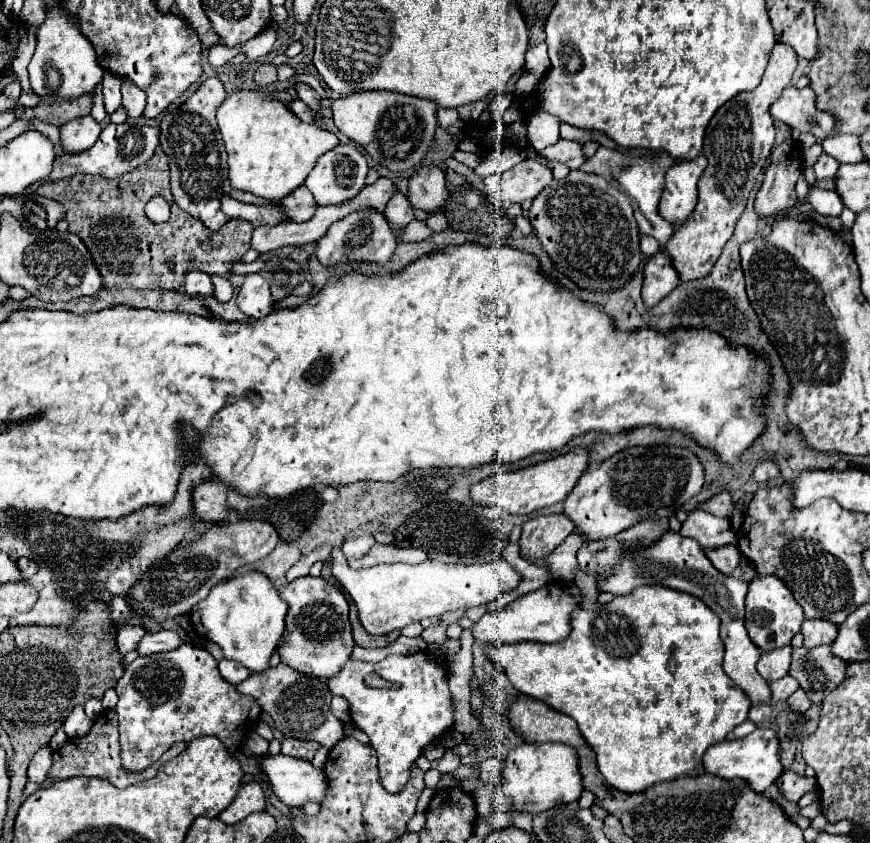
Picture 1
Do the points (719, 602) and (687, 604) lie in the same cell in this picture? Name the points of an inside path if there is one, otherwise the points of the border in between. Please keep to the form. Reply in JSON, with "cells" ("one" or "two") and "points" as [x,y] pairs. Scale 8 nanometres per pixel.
{"cells":"two","points":[[635,590],[642,586],[664,585],[665,587],[684,591],[702,599],[705,605],[715,611],[720,617],[720,636],[724,643],[724,657]]}

